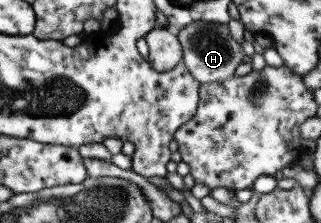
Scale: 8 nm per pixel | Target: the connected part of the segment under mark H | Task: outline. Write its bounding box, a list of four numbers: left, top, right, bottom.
[176,21,244,84]

